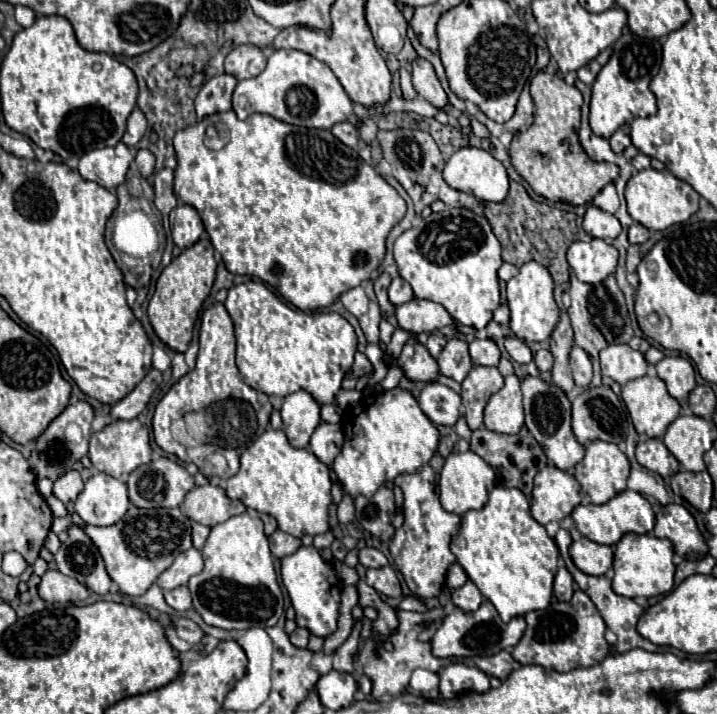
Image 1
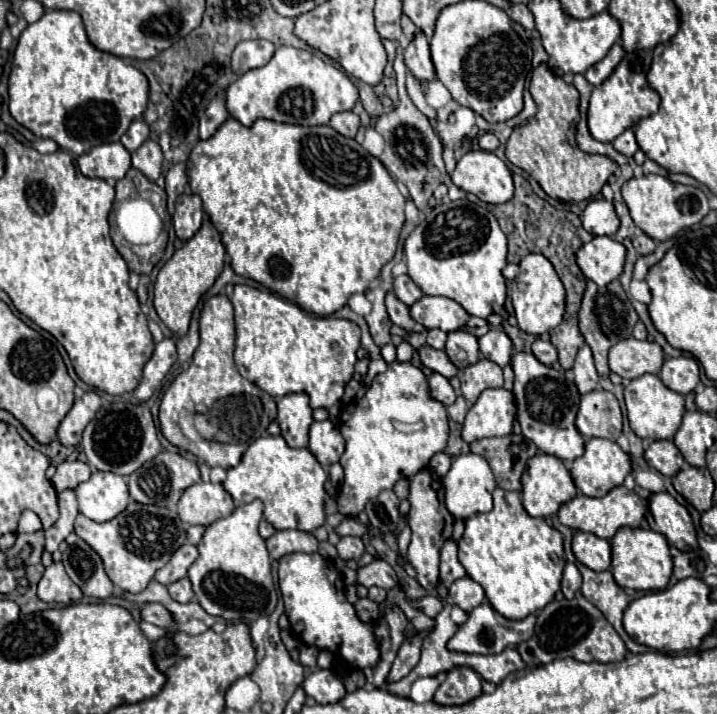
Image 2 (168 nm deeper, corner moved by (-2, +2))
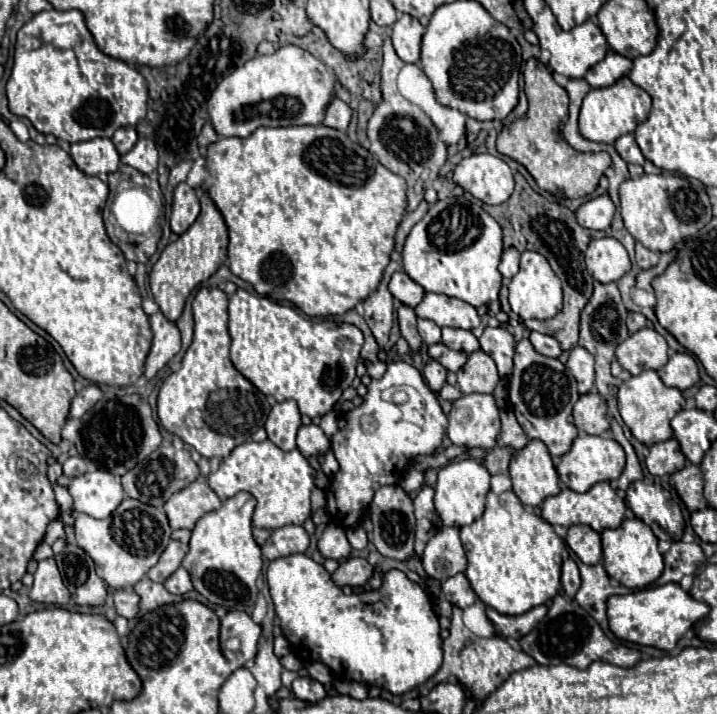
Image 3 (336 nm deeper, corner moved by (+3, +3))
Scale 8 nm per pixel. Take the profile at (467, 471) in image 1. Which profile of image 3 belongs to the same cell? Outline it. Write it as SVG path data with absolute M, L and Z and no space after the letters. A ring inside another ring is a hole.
M464 457L460 461L450 461L440 469L434 491L436 491L434 505L444 525L452 527L470 525L470 521L476 521L484 513L484 499L486 493L490 491L490 473L478 459Z

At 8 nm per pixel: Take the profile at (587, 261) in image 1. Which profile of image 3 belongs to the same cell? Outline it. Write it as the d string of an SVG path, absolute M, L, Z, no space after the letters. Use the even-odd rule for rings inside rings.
M614 237L594 239L586 251L586 269L600 283L616 283L630 269L630 257Z

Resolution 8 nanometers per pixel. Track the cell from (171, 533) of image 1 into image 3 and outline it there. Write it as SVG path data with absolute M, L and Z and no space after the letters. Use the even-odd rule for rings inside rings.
M54 483L54 491L60 511L74 517L76 543L94 559L98 575L114 589L134 587L148 573L148 569L158 563L162 551L170 543L172 529L164 509L156 509L152 505L126 497L108 519L94 519L86 513L74 511L73 499L66 487Z

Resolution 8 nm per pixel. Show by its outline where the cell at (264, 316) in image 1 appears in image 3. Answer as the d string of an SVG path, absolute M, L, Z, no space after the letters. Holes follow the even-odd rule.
M236 289L230 297L230 337L232 349L230 359L232 365L252 381L264 395L272 395L276 401L294 399L298 403L300 413L308 417L326 415L332 411L332 405L340 399L342 391L350 387L356 377L356 363L360 357L360 347L364 337L358 327L333 319L310 318L290 305L282 305L262 295L254 295L246 289Z

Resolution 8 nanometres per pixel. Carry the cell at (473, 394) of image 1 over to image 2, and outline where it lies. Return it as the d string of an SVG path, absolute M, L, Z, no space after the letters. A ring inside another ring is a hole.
M481 358L473 366L467 366L463 370L459 380L461 380L461 392L467 404L473 404L483 390L503 386L503 372L495 362Z

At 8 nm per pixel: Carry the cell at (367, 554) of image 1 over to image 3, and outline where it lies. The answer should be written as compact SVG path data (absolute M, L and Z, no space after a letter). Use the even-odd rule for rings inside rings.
M330 523L328 529L322 533L322 537L318 539L318 549L324 557L330 557L330 559L336 559L336 561L342 561L342 559L348 559L350 553L352 553L352 547L346 539L346 533L342 527Z

